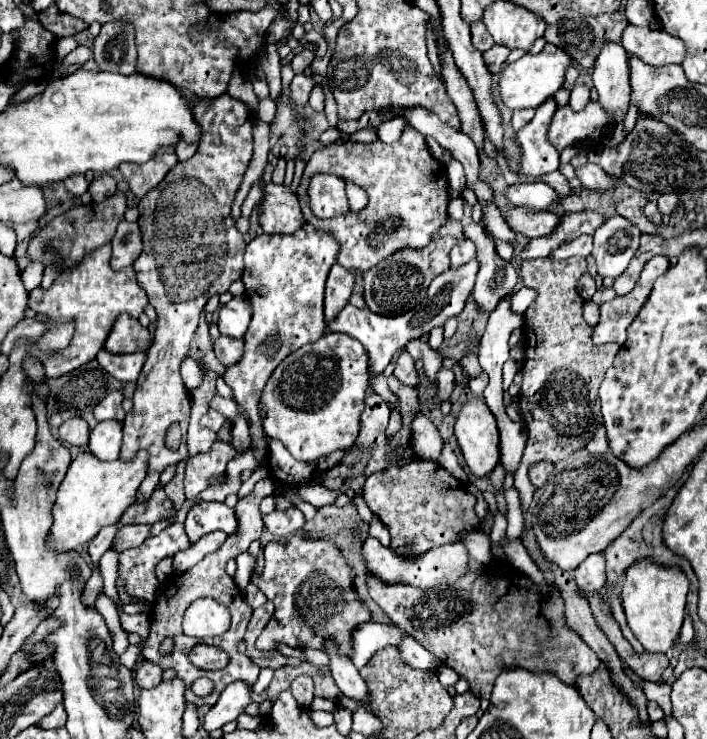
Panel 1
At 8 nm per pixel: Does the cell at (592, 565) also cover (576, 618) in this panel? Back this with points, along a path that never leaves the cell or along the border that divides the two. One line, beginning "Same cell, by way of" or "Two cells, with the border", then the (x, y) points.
Two cells, with the border (575, 571), (576, 585), (579, 586), (579, 588), (586, 595)

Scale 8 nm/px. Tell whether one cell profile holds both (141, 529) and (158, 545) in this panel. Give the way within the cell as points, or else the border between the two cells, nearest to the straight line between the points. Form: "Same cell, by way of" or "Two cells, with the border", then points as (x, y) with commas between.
Two cells, with the border (119, 553), (128, 550), (129, 548), (140, 546), (148, 537), (150, 537)

